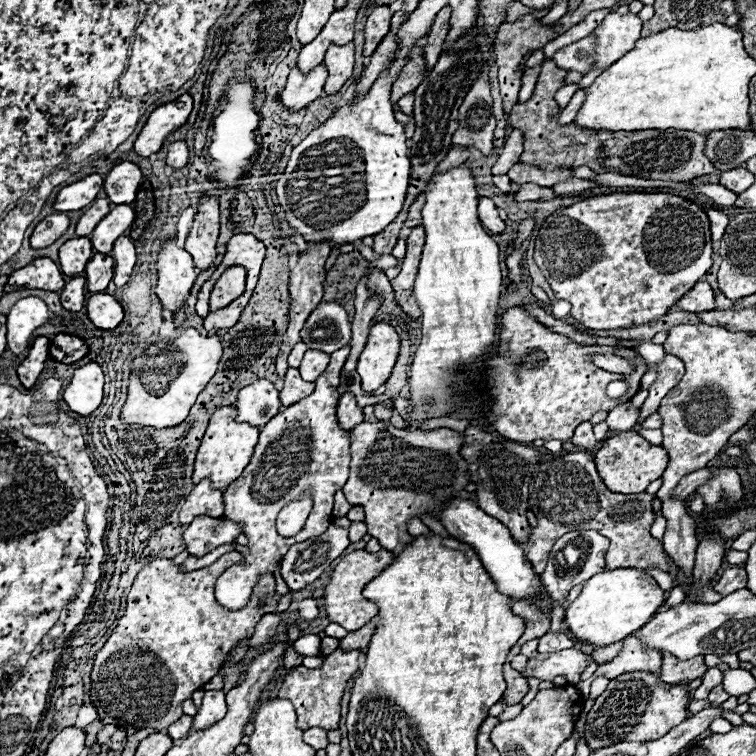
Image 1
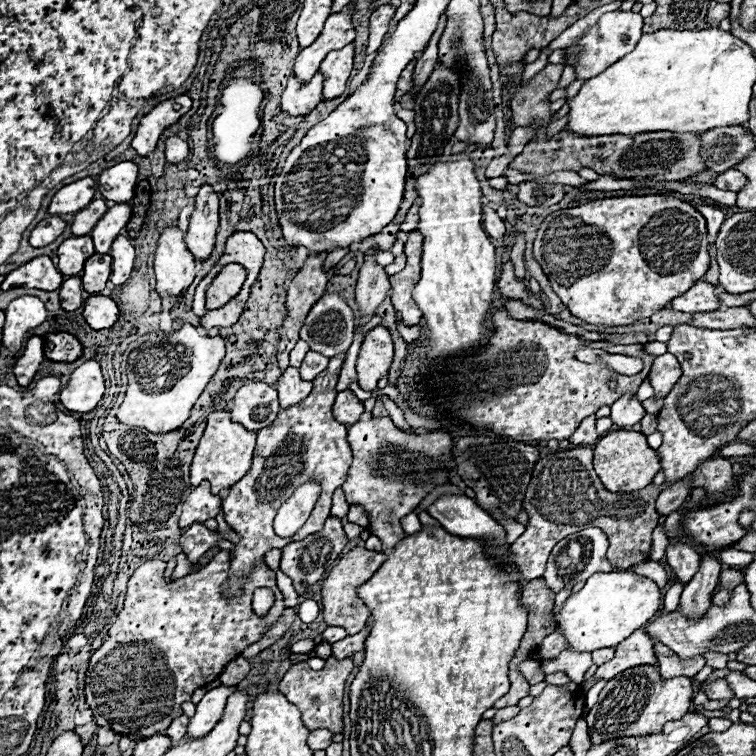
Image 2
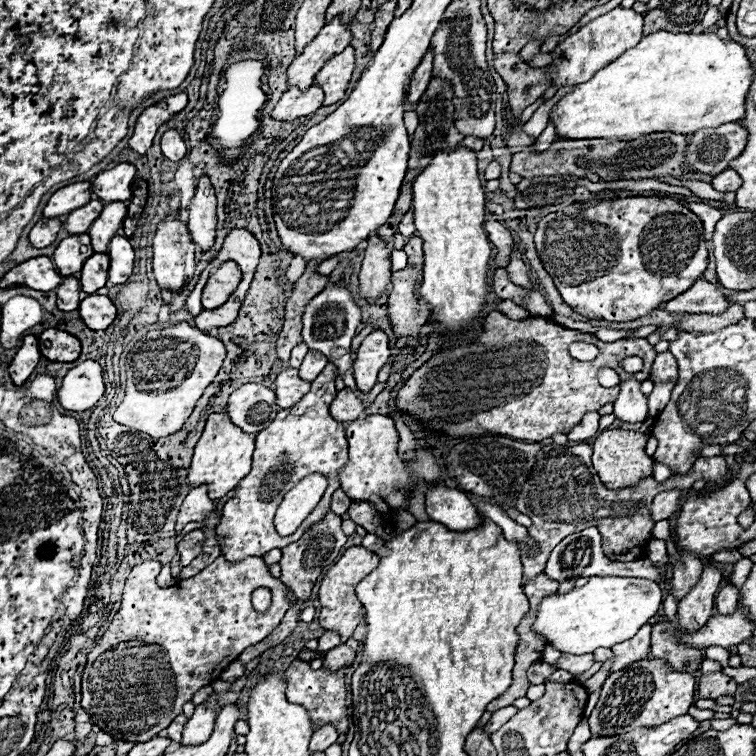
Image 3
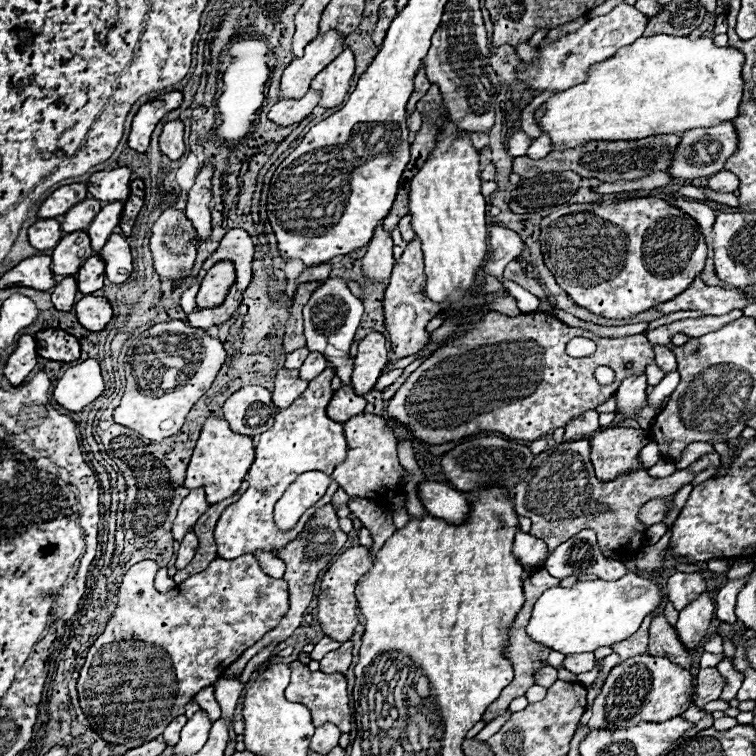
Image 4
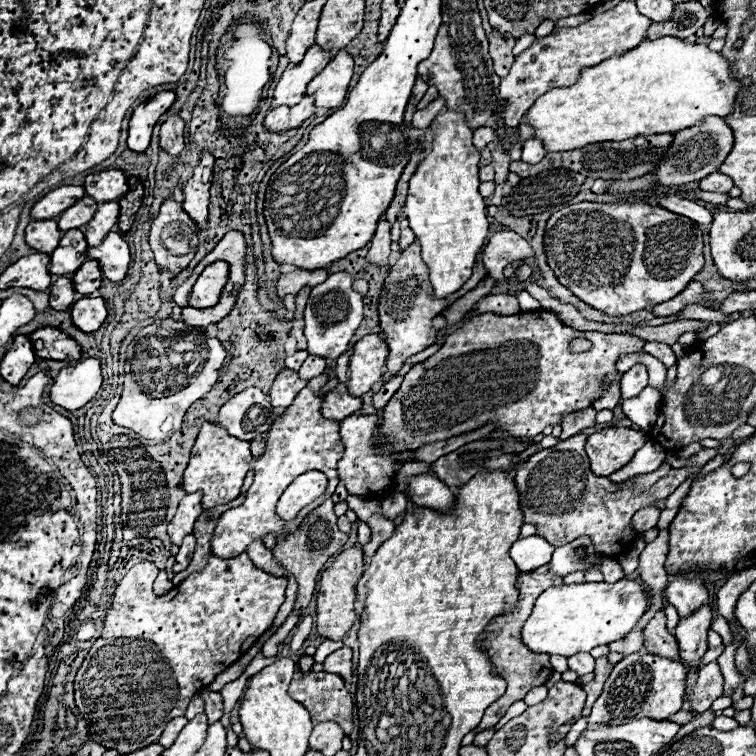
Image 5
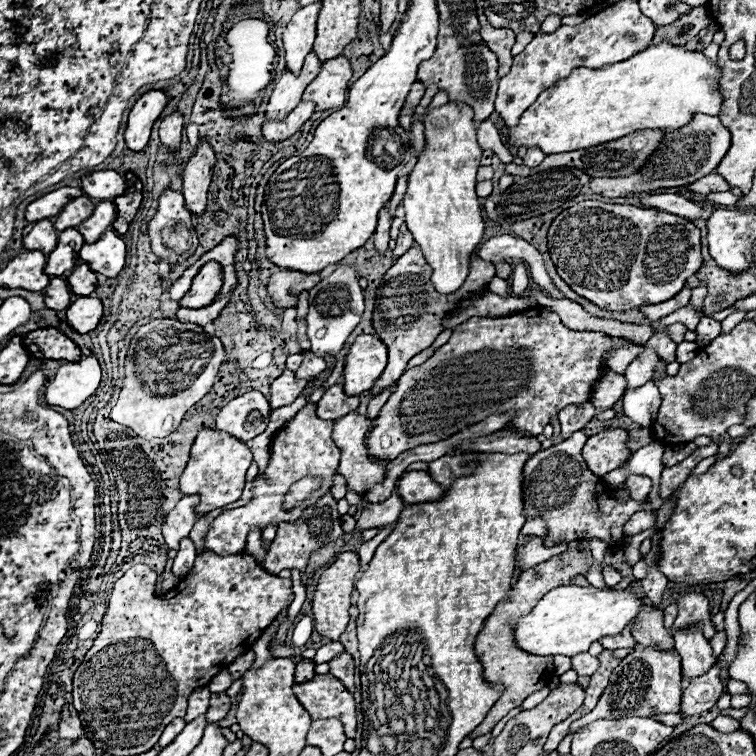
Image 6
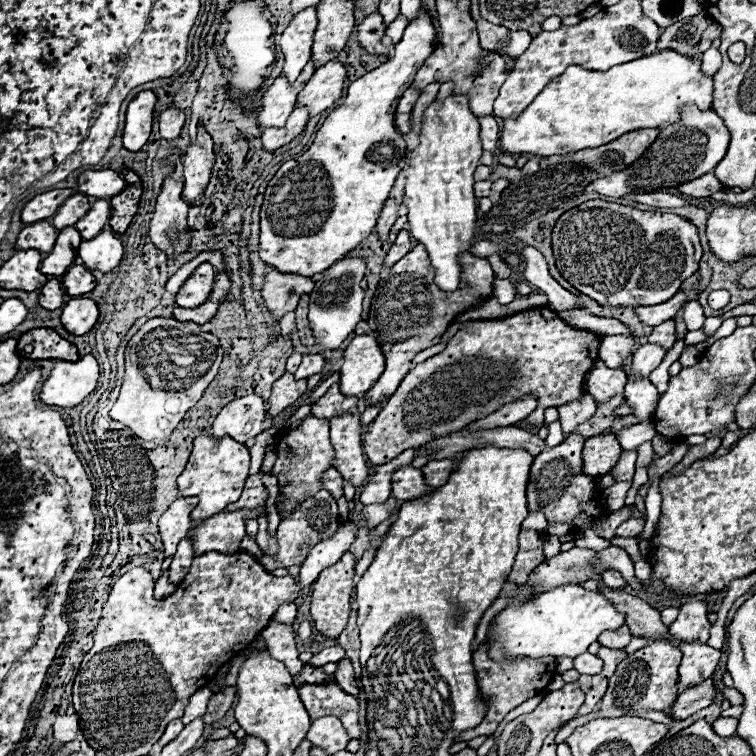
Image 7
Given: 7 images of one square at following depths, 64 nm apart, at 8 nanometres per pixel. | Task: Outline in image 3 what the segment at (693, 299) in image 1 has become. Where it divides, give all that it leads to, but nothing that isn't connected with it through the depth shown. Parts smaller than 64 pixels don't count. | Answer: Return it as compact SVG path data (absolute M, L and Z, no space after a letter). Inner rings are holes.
M698 278L692 284L692 288L688 288L688 292L664 304L664 310L682 314L712 314L712 312L724 312L724 308L728 306L730 306L728 300L724 298L724 294L716 284Z

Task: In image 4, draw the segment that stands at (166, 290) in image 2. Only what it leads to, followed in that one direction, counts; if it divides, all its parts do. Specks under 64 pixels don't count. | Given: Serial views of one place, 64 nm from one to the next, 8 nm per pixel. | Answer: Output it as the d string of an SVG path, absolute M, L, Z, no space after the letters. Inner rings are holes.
M168 208L162 212L162 216L156 220L152 228L150 248L154 256L154 270L162 280L170 280L172 284L178 284L182 278L190 276L194 260L196 260L196 232L192 232L190 220L176 208Z

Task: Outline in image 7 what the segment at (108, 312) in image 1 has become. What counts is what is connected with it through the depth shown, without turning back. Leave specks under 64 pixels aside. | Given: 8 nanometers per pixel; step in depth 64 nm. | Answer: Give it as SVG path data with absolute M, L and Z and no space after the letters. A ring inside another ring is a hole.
M72 298L62 308L62 324L70 334L88 334L98 322L98 306L90 298Z

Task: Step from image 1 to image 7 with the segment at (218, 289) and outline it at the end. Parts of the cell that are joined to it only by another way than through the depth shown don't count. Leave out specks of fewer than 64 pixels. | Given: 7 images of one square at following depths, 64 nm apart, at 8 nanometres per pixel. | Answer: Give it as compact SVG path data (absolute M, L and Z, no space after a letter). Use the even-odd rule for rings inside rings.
M208 262L200 264L188 278L188 282L182 286L180 294L174 298L176 304L182 308L196 308L204 304L214 288L214 278L216 278L214 266Z

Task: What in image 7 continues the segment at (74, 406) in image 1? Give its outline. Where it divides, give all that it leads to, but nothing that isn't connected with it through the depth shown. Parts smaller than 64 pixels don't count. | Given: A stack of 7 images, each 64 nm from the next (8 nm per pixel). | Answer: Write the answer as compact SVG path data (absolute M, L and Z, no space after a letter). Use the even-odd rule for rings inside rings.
M92 354L78 362L54 362L52 374L42 386L40 400L48 406L72 408L90 396L98 384L98 362Z

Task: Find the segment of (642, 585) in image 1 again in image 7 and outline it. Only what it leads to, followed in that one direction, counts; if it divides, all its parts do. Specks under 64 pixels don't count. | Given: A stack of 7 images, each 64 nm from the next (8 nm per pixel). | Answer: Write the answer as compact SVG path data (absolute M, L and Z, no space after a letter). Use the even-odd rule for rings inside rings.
M578 584L558 586L550 592L544 592L534 602L524 606L506 608L494 620L488 640L492 644L492 658L542 658L542 656L568 656L576 658L588 650L592 642L604 630L618 630L626 624L626 616L614 608L614 604L602 592L584 590Z

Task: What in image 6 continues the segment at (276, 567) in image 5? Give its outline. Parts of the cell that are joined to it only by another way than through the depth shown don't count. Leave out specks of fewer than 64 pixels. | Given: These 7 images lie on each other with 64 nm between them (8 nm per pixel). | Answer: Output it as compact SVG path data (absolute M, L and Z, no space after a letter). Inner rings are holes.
M252 530L250 536L248 536L248 544L246 544L246 554L250 554L258 564L264 562L264 556L266 556L266 548L262 546L262 540L260 540L260 532Z

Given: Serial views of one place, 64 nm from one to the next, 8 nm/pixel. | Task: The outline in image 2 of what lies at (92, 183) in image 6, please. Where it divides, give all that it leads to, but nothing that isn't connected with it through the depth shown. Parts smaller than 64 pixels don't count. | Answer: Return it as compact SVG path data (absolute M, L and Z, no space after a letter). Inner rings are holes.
M120 162L98 176L98 192L114 204L130 202L134 198L136 178L138 166L134 162Z

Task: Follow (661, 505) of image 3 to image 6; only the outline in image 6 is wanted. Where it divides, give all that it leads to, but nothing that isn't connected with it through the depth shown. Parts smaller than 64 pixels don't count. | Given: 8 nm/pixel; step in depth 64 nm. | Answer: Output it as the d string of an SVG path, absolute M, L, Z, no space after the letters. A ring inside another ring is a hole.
M640 510L640 512L636 512L636 514L626 522L626 526L624 526L624 534L628 534L628 536L640 534L640 532L652 528L654 522L656 522L654 512L650 512L650 510Z

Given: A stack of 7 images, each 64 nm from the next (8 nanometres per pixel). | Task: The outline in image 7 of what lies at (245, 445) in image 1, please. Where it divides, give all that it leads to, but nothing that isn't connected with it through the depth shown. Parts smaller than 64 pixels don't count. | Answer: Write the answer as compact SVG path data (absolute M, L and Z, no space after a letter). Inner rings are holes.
M202 434L194 440L194 450L184 472L178 476L178 490L182 496L198 496L200 502L192 510L194 520L206 520L218 512L222 512L228 504L240 498L244 482L248 478L250 452L244 444L232 440L230 436L222 436L216 440L210 434Z

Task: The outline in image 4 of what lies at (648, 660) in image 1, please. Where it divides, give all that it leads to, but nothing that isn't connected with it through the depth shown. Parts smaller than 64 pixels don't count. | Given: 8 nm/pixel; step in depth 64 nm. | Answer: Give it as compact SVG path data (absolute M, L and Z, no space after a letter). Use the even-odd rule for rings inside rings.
M648 615L646 620L644 620L644 624L638 628L636 634L632 634L628 640L612 646L612 650L620 656L620 662L624 662L624 660L628 660L632 656L646 654L646 650L648 650L648 628L650 628L652 620L652 615Z

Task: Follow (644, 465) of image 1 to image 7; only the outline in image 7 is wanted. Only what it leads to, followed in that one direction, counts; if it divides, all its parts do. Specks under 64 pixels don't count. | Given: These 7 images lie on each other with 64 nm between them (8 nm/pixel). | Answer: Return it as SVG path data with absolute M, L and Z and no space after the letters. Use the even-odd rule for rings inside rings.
M598 434L588 438L582 450L584 474L604 476L618 464L620 454L622 454L622 448L616 434Z

